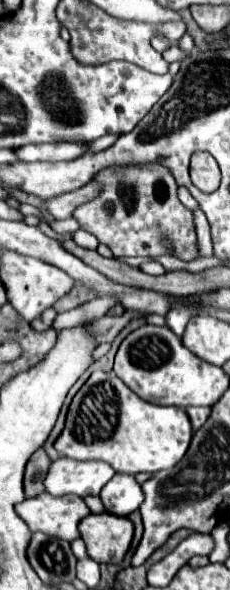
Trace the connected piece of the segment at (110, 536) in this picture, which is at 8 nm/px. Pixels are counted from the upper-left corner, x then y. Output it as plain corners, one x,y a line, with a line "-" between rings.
109,512
89,514
79,524
81,538
87,544
87,554
99,564
119,564
129,552
133,540
133,524

